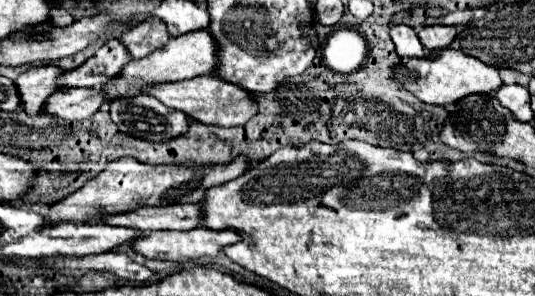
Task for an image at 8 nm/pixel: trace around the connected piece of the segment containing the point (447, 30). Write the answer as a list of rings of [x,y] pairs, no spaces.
[[[444,24],[424,26],[424,28],[420,28],[418,38],[420,38],[422,46],[428,50],[442,50],[454,42],[456,26],[444,26]]]

